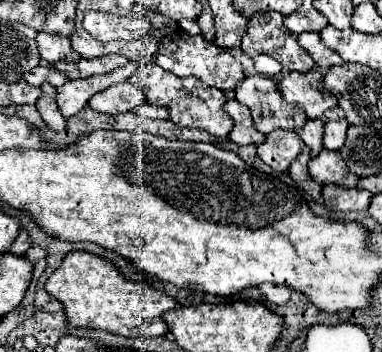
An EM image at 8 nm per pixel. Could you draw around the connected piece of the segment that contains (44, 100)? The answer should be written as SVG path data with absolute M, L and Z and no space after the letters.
M42 84L40 90L42 90L42 94L40 94L38 102L36 102L38 112L42 114L44 122L46 122L52 130L56 130L56 132L64 130L64 128L66 128L66 118L60 114L60 110L58 110L58 106L56 106L56 88L50 86L50 84Z

